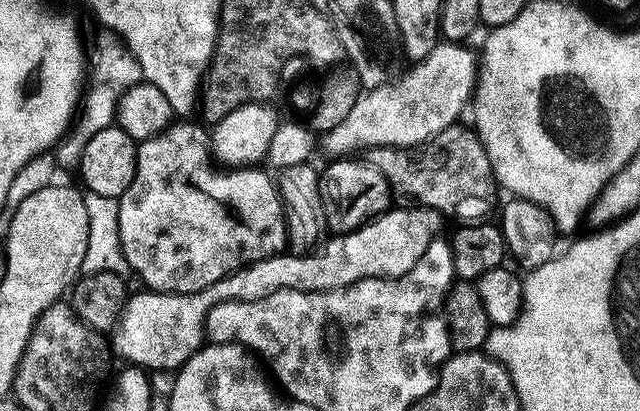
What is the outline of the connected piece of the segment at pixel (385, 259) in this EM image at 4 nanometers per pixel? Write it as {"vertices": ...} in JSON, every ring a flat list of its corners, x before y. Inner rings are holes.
{"vertices":[[390,207,366,225,349,233,338,233,308,253,286,251,262,261,253,261,242,269,228,273,223,279,194,293,155,293,140,291,128,298,116,324,111,330,111,349,133,367,146,371,170,369,176,371,191,355,202,348,206,340,205,320,215,307,224,301,254,301,280,289,304,293,325,293,328,289,346,289,356,281,392,279,407,275,423,251,438,236,442,214,424,207]]}

